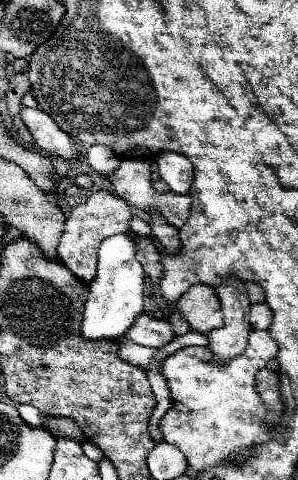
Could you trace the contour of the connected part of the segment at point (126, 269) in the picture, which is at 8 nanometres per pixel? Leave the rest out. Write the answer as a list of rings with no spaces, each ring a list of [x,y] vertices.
[[[112,235],[102,241],[98,249],[98,273],[88,285],[90,295],[84,303],[82,335],[90,341],[94,339],[120,339],[128,333],[136,317],[144,311],[142,289],[144,289],[144,269],[136,259],[136,241],[132,235]]]

